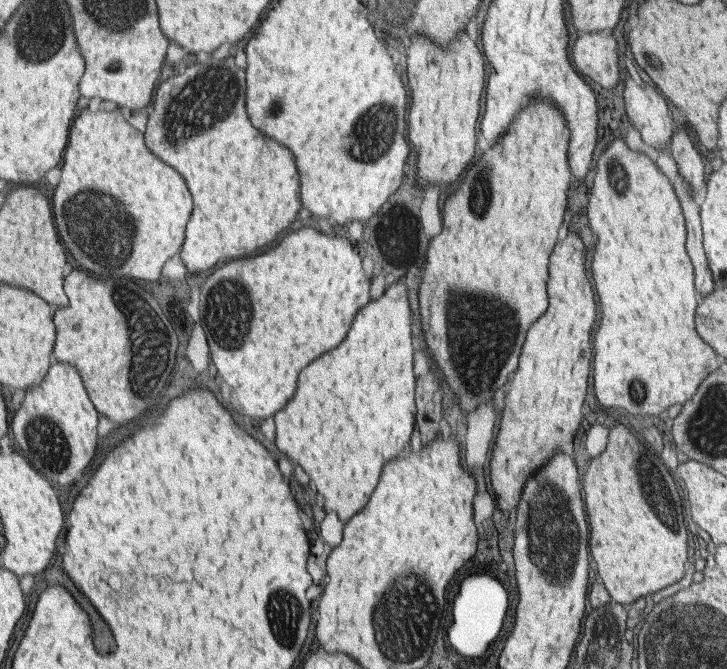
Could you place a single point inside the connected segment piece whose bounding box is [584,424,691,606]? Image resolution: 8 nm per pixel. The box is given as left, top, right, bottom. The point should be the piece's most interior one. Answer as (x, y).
(635, 554)

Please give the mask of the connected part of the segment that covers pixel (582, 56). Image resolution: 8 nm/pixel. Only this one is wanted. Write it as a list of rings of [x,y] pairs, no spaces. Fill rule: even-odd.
[[[610,30],[580,34],[572,48],[576,68],[604,88],[614,88],[620,80],[618,42]]]

